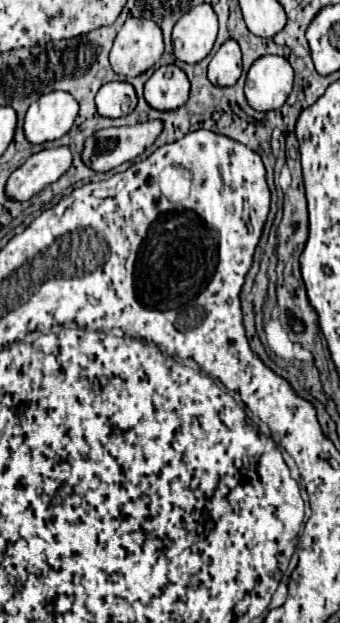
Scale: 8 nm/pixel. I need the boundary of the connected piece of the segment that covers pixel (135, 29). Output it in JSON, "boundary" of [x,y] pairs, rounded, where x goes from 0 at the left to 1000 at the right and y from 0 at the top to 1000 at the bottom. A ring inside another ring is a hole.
{"boundary":[[[382,27],[347,50],[324,82],[329,111],[365,124],[435,114],[482,85],[476,50],[453,34]]]}

